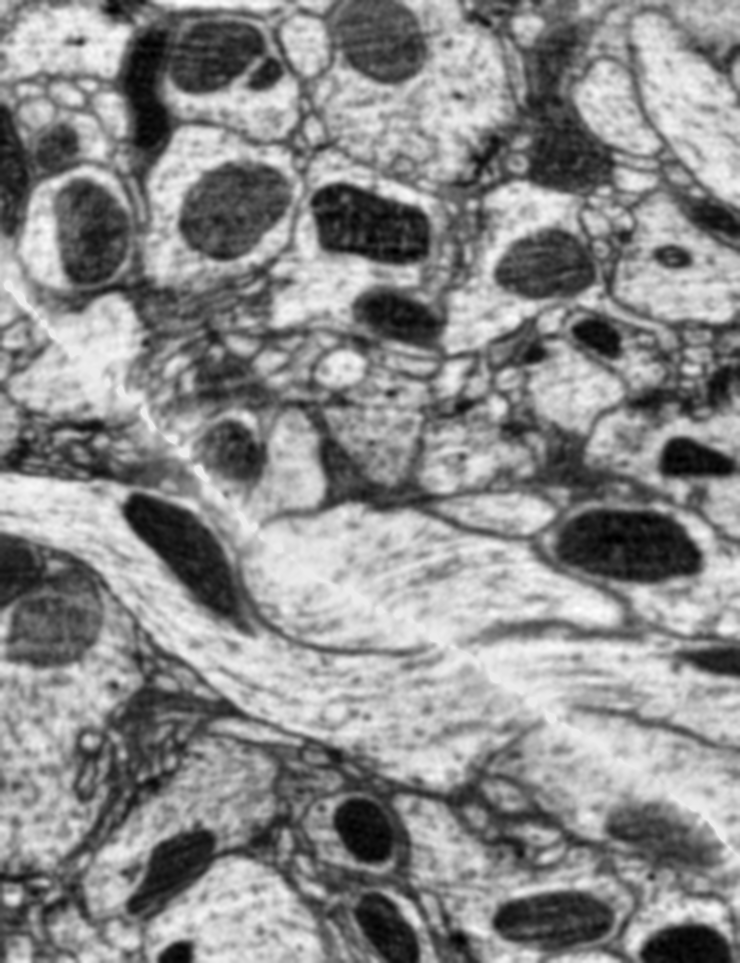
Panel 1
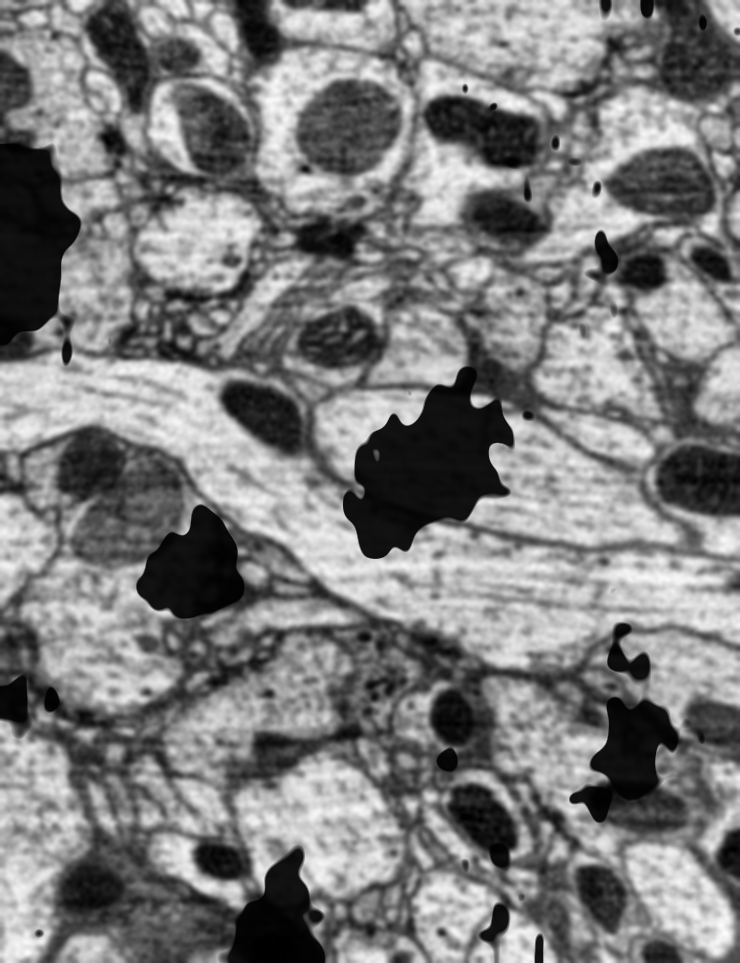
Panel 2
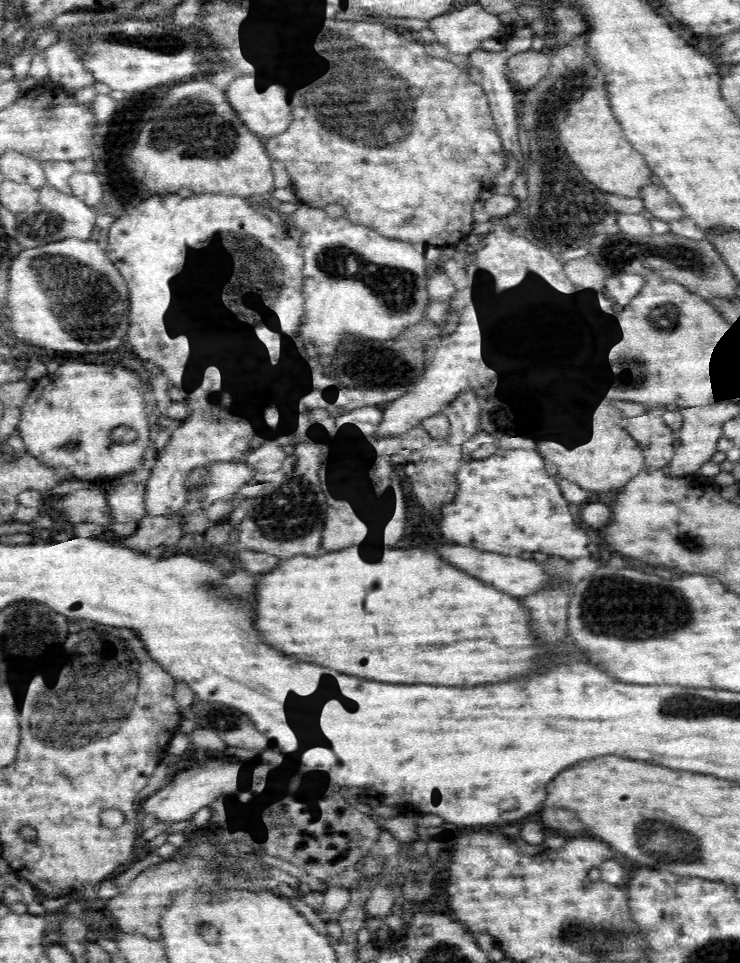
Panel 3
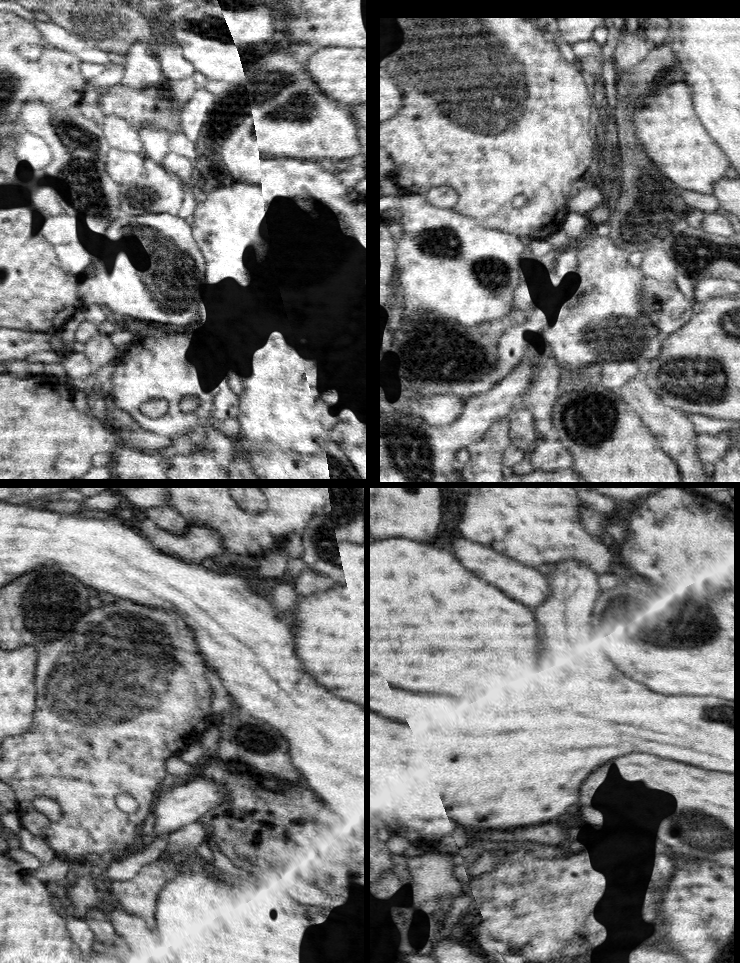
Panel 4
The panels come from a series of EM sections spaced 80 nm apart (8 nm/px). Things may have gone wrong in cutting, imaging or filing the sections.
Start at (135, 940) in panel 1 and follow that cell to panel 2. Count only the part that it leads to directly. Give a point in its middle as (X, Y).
(210, 802)

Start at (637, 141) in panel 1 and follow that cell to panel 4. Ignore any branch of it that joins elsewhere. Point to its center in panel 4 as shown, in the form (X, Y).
(669, 130)

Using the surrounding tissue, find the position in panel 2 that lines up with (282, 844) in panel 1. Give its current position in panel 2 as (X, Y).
(378, 754)

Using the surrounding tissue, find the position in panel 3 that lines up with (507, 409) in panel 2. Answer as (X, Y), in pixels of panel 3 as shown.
(439, 562)

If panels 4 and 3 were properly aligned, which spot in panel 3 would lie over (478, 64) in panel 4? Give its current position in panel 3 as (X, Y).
(351, 78)

